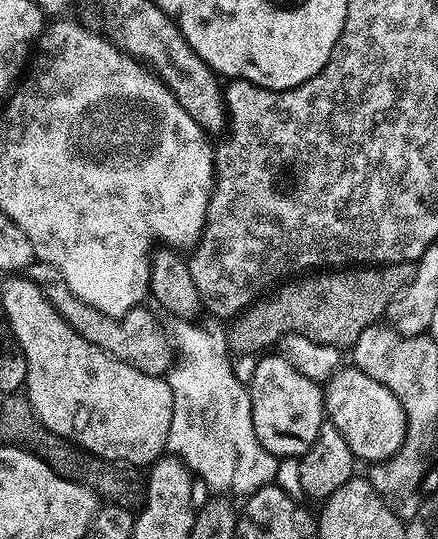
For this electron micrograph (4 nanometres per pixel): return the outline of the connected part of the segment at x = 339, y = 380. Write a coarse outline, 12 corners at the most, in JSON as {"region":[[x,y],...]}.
{"region":[[351,364],[331,374],[326,421],[356,459],[408,441],[408,413]]}

